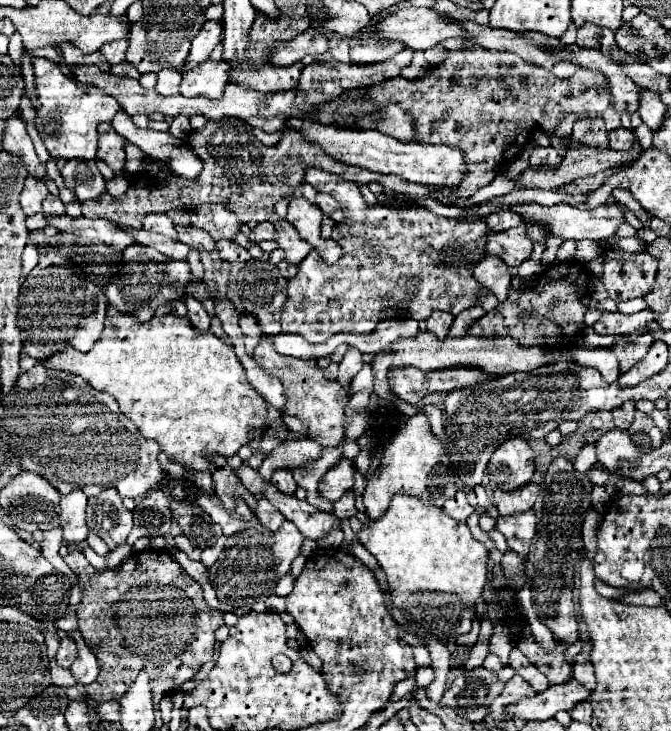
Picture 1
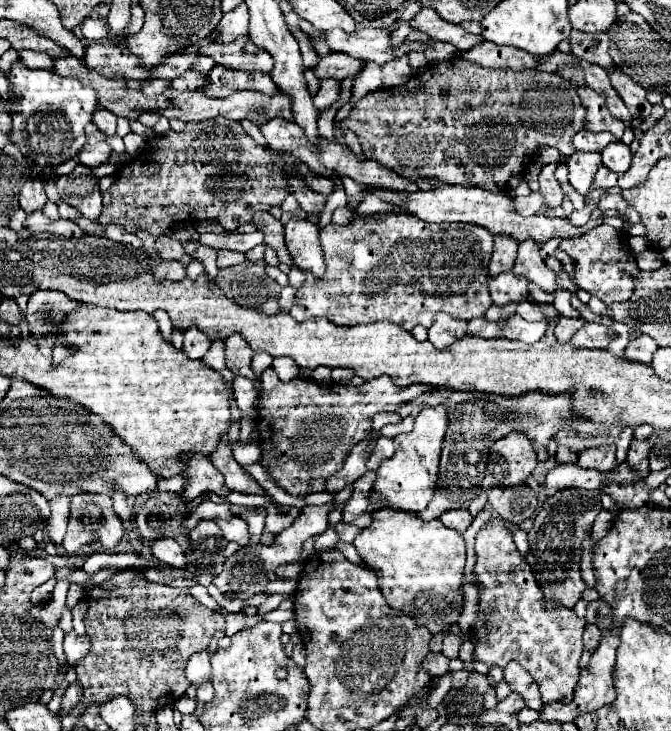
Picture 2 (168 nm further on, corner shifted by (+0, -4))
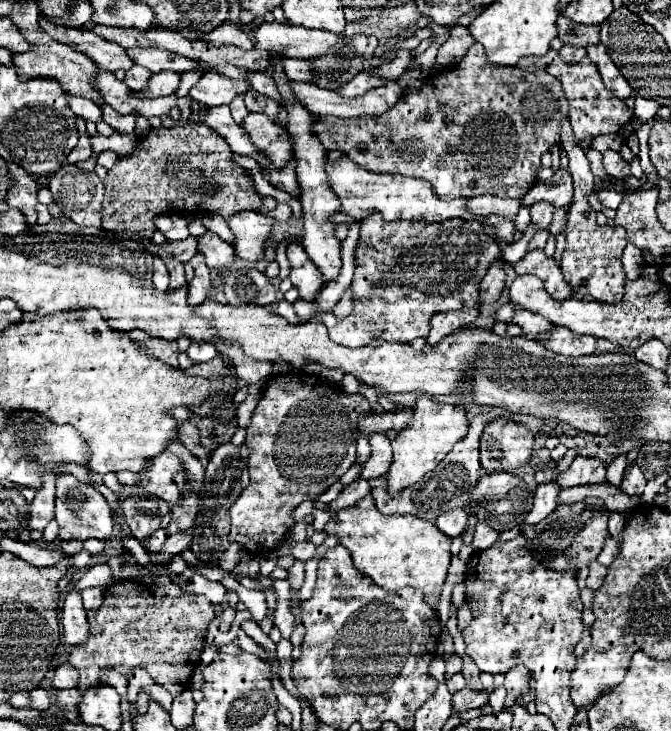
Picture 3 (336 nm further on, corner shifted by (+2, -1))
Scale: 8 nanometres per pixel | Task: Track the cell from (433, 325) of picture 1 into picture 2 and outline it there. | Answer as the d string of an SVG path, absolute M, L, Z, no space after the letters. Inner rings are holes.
M437 313L435 323L429 329L429 341L439 349L445 349L447 345L453 345L457 339L461 339L465 333L467 333L467 321L453 319L447 313Z

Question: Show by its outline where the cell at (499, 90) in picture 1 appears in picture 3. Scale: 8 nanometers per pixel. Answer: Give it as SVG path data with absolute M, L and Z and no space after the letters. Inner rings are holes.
M475 42L467 54L461 58L459 64L451 66L451 68L443 68L437 74L429 76L423 84L421 90L405 94L397 104L395 110L389 110L387 114L381 116L359 116L359 118L349 118L349 120L339 120L339 118L321 118L313 124L313 134L321 140L325 152L331 150L341 150L343 154L347 154L357 166L369 170L369 172L377 172L377 174L399 174L399 176L409 176L409 178L421 178L431 182L435 194L439 194L439 198L443 200L453 200L453 198L473 198L473 196L483 196L483 194L493 194L499 198L523 198L523 194L527 194L527 190L531 186L535 186L537 182L537 170L541 168L541 156L543 152L549 152L557 140L559 140L559 128L561 128L561 120L567 116L567 100L563 98L563 90L559 86L559 80L547 72L527 72L527 70L519 70L519 68L503 68L503 66L491 66L483 54L483 48Z

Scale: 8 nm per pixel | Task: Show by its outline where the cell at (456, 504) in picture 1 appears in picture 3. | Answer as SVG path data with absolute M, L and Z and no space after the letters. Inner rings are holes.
M455 508L455 510L447 510L443 512L437 520L435 520L435 526L445 534L445 536L461 536L463 530L465 530L465 524L467 524L467 512L461 510L461 508Z

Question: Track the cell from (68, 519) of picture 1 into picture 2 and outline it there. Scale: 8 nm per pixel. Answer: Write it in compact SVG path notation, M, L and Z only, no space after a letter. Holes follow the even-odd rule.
M59 497L59 499L51 501L49 505L51 505L51 519L49 519L49 525L47 525L47 533L49 533L49 537L55 545L61 545L63 537L65 537L67 523L69 523L71 499L69 497Z

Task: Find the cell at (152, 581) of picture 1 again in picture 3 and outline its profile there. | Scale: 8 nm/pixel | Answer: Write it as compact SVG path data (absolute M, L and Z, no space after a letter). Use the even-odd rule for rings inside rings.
M121 580L105 590L105 602L99 610L87 614L89 638L71 650L69 662L79 670L79 692L99 684L103 670L131 672L143 668L149 676L173 696L189 688L193 670L199 666L199 654L209 622L215 618L213 604L205 596L181 596L157 600L151 588L137 580Z

